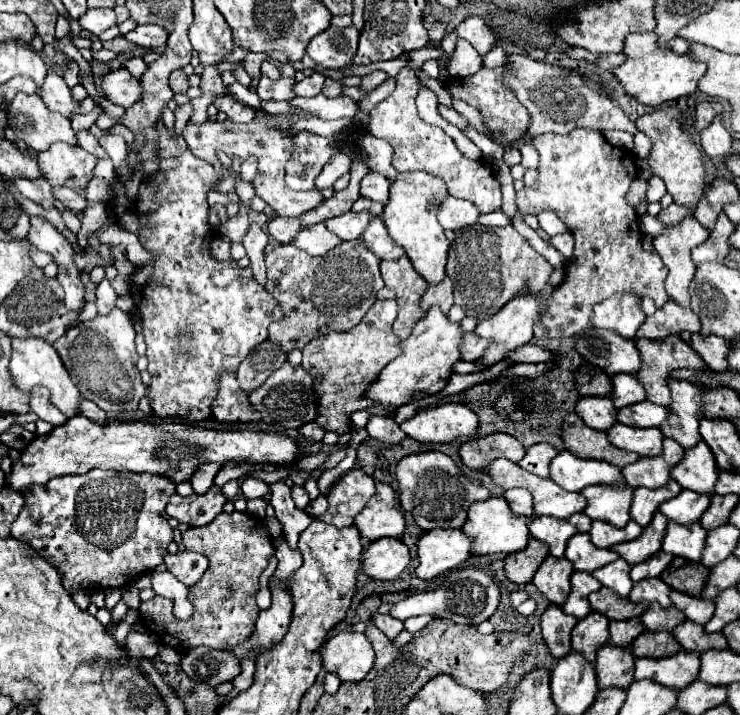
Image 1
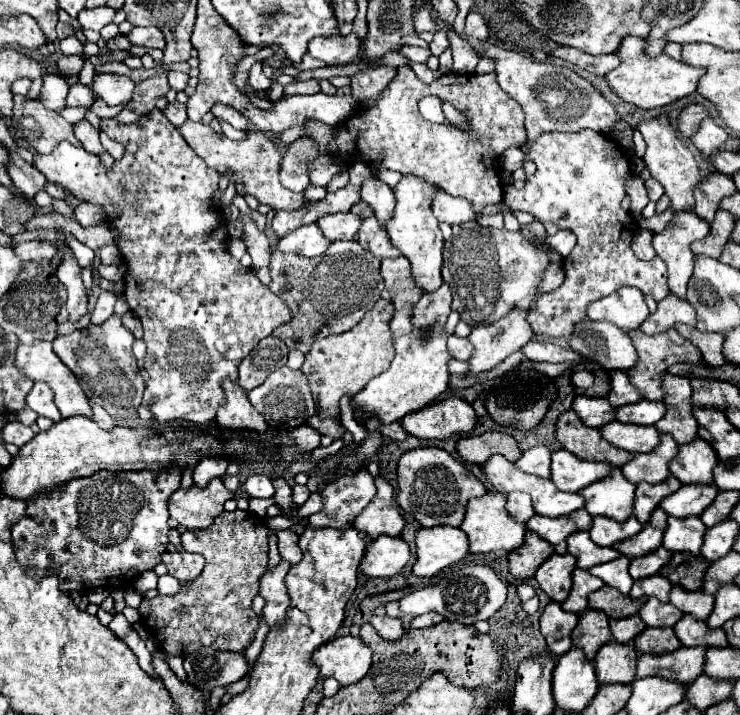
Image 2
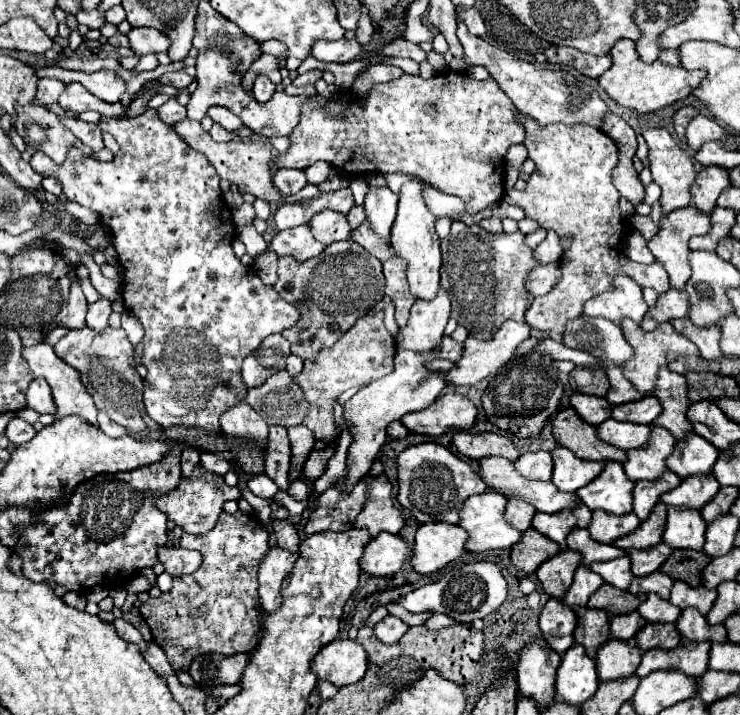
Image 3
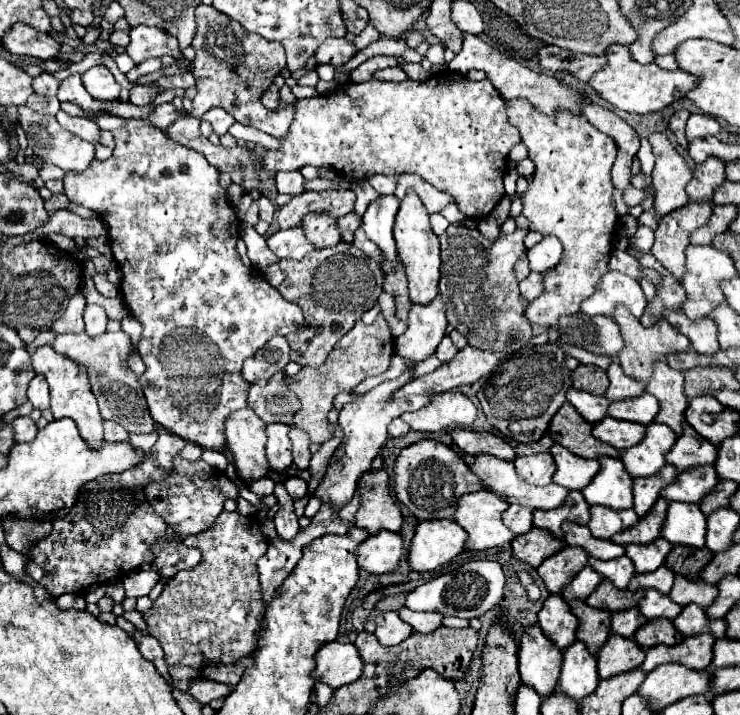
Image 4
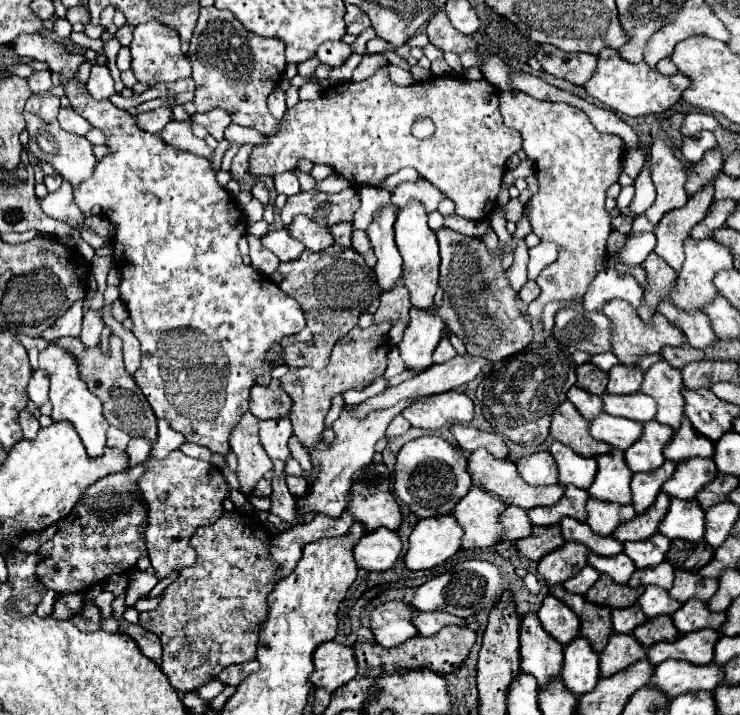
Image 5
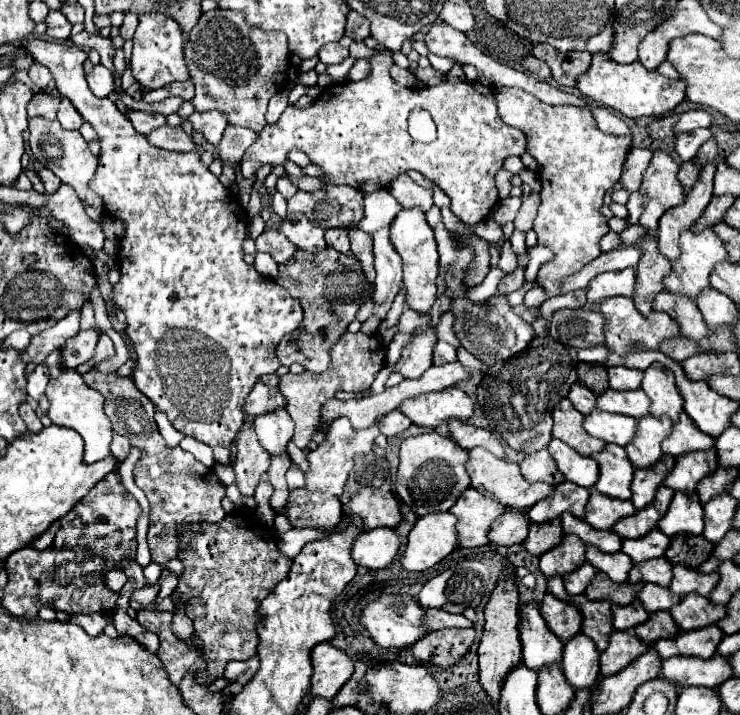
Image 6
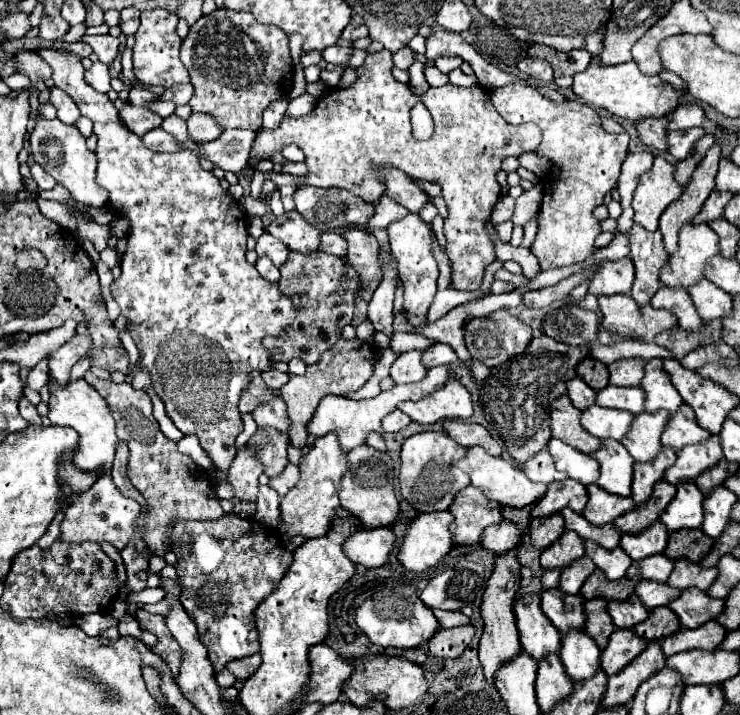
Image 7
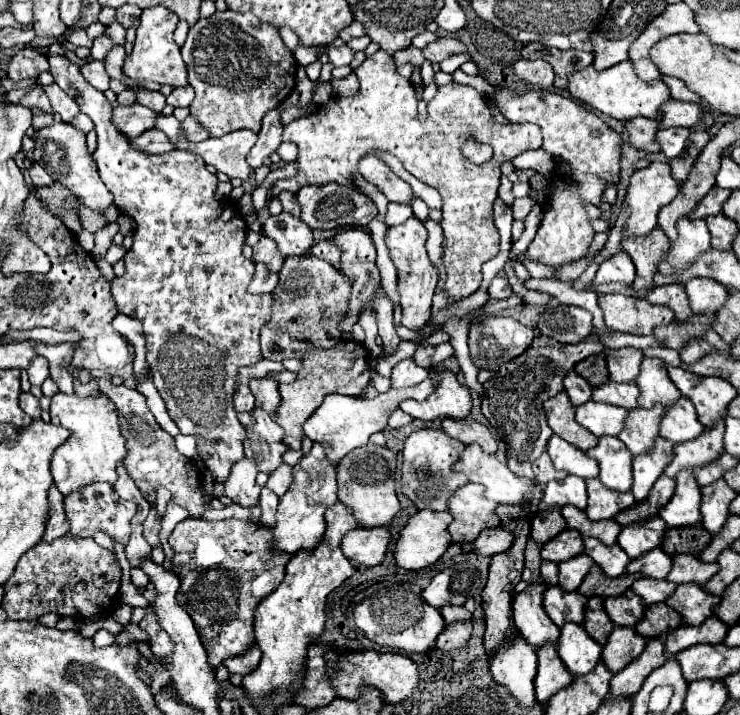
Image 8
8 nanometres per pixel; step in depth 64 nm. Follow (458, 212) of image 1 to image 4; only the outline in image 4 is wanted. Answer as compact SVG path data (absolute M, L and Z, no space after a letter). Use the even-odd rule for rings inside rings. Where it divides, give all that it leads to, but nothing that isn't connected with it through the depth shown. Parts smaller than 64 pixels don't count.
M406 174L406 176L402 176L400 182L398 182L398 186L396 186L394 196L396 196L398 200L402 200L410 188L420 196L422 204L426 206L426 210L428 210L430 214L440 212L446 204L454 202L452 196L440 192L438 188L434 188L432 184L428 184L424 178L420 178L420 176L416 176L416 174Z

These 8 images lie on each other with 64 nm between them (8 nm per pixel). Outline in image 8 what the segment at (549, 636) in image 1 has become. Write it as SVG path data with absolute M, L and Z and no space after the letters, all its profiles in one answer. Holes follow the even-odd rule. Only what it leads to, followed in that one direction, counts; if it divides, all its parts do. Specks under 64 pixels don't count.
M550 586L544 594L544 608L556 626L564 622L582 624L586 600L588 598L580 592L564 592L560 586Z

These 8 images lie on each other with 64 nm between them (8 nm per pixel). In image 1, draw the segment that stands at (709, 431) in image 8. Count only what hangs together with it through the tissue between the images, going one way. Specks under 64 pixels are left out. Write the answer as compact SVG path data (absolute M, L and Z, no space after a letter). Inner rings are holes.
M682 490L680 496L674 496L668 502L660 504L658 510L664 512L664 516L668 520L676 520L680 524L690 524L690 522L700 520L700 516L708 508L708 504L710 504L710 494Z

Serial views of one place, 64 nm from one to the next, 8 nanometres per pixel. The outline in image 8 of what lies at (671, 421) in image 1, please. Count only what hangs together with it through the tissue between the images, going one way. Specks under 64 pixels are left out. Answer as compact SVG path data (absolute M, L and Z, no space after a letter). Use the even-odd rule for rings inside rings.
M644 358L640 364L640 374L636 378L640 388L638 406L652 408L656 402L662 406L674 404L682 394L668 376L666 364L660 358Z

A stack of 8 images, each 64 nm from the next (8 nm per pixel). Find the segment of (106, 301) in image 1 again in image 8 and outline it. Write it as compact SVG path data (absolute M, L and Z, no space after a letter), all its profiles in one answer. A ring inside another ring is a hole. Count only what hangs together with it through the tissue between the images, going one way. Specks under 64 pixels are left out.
M38 344L36 352L38 352L38 355L44 356L44 358L48 358L48 362L50 362L50 378L58 384L60 392L74 394L72 374L66 372L68 356L72 354L72 344L56 344L56 346Z

